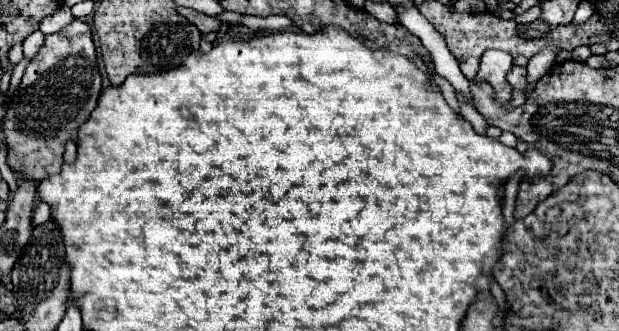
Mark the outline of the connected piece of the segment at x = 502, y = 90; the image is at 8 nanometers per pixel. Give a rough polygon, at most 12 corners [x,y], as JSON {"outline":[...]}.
{"outline":[[489,50],[475,80],[487,80],[501,102],[511,100],[513,86],[505,78],[513,58]]}

